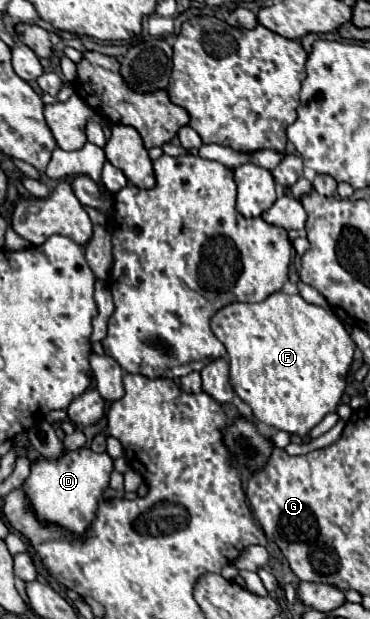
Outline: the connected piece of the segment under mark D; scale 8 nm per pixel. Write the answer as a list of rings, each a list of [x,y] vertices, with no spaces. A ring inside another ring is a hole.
[[[79,448],[73,452],[65,452],[59,460],[43,458],[33,462],[31,476],[25,480],[23,490],[29,496],[31,508],[39,520],[51,520],[53,524],[69,528],[73,536],[81,536],[93,522],[101,494],[109,486],[111,472],[113,458],[107,452],[97,454],[91,448]]]

